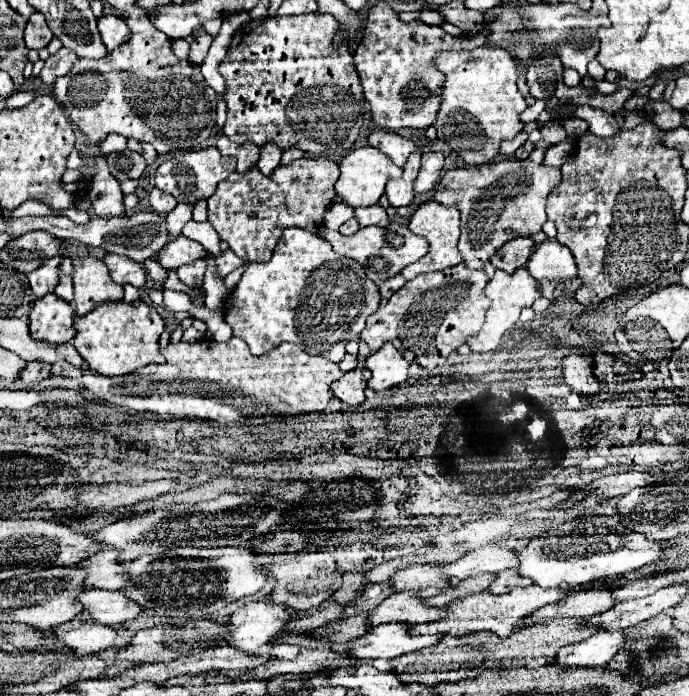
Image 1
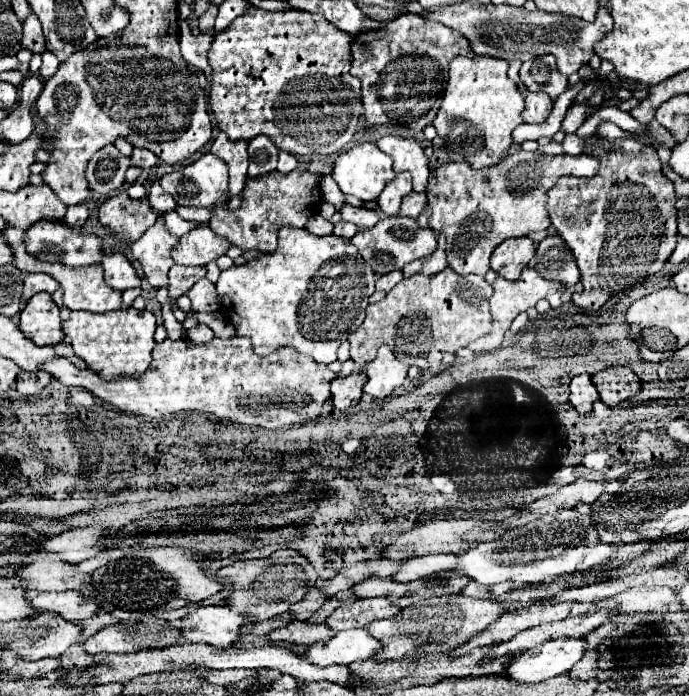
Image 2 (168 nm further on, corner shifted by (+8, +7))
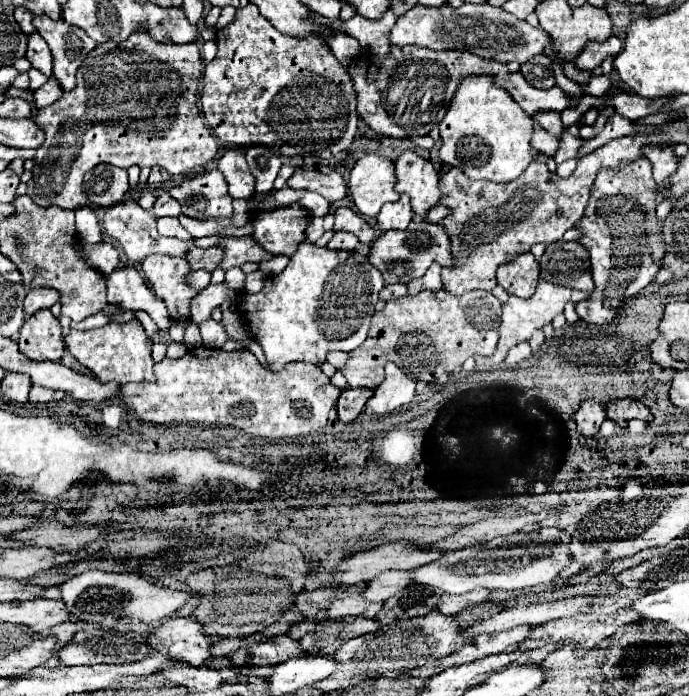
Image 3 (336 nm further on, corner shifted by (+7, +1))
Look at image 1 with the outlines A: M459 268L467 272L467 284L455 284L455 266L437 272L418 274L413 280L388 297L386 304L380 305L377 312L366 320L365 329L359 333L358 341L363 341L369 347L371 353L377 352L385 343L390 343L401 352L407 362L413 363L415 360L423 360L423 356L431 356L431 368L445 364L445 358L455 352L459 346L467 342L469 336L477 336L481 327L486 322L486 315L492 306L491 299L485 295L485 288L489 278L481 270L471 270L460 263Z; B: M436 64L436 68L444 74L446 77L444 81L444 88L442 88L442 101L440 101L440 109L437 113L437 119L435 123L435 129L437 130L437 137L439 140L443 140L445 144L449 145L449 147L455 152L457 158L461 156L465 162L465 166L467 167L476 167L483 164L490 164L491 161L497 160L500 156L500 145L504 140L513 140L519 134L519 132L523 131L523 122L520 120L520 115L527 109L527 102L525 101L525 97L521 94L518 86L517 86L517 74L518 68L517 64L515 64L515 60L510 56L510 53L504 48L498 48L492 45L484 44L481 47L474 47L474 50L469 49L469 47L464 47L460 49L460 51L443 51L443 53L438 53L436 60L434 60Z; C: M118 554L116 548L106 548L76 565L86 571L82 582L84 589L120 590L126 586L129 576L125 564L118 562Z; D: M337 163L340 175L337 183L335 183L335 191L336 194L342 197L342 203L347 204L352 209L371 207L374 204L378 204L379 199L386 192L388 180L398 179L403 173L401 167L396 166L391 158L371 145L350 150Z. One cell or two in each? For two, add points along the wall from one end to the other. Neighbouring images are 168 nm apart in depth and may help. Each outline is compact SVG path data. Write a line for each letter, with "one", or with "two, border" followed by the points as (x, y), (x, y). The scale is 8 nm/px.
A: one
B: one
C: one
D: one

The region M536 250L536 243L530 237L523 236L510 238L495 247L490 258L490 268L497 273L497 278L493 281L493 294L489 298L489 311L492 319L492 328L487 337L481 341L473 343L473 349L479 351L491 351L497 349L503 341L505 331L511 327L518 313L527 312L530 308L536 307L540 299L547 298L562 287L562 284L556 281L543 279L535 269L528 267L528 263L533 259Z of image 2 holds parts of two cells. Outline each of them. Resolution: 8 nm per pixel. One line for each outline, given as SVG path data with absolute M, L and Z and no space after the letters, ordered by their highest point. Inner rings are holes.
M530 237L510 238L495 247L490 268L505 279L516 280L533 259L536 243Z
M525 267L521 271L520 276L516 280L505 279L505 277L497 274L497 278L493 281L492 288L493 294L489 298L489 311L492 319L492 328L487 337L483 337L481 341L473 343L473 349L479 353L479 351L491 351L491 349L497 349L503 341L503 335L505 331L511 327L511 323L515 320L518 313L527 312L530 308L536 307L536 304L540 299L547 298L549 294L553 294L556 290L560 289L562 284L556 281L550 281L543 279L535 269Z

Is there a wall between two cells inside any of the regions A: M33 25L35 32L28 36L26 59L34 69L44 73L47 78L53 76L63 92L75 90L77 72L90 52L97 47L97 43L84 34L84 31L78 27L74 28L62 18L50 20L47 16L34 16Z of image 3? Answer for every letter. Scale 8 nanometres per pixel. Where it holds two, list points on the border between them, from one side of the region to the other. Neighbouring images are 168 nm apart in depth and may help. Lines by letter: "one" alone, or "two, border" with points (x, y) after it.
A: two, border (35, 32), (40, 35), (51, 54), (52, 75)

